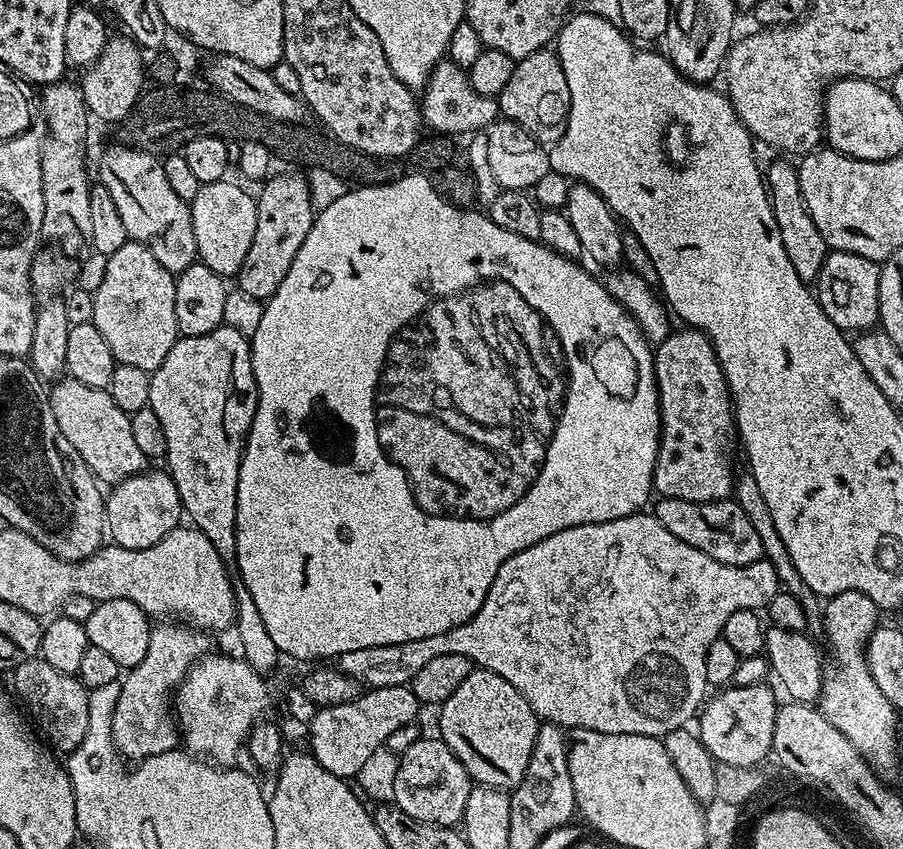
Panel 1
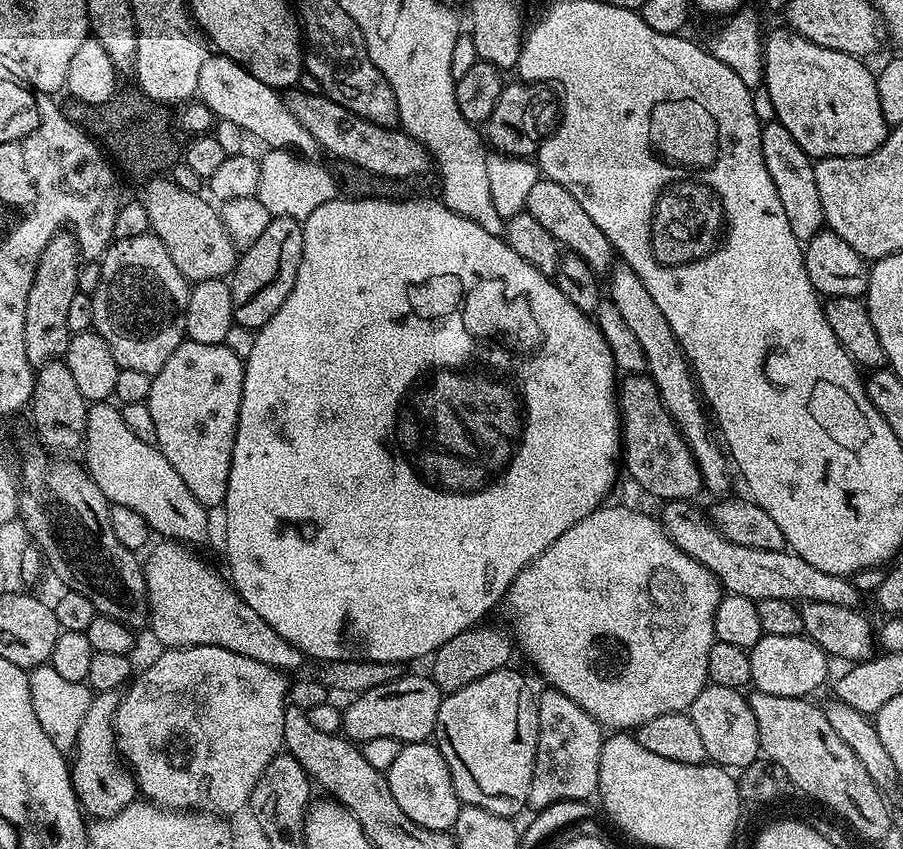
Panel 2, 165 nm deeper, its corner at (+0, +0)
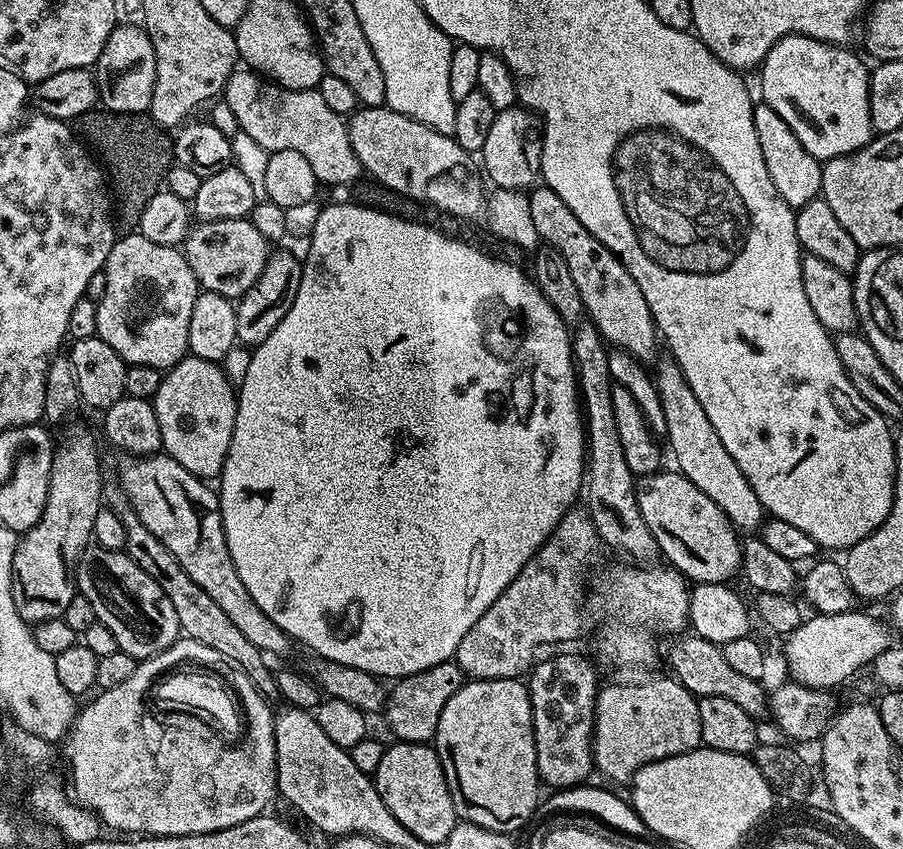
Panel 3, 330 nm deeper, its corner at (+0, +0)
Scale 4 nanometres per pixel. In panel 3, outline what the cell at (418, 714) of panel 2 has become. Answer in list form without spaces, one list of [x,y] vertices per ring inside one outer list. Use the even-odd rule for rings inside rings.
[[[454,662],[430,666],[430,670],[422,670],[413,676],[397,679],[391,685],[382,709],[382,716],[388,719],[388,728],[395,739],[409,744],[422,744],[431,741],[436,735],[438,718],[442,718],[442,709],[450,702],[450,694],[459,690],[465,683],[464,671]]]

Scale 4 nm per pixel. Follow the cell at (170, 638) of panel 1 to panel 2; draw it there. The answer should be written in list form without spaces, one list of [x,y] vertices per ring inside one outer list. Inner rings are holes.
[[[97,692],[90,702],[90,710],[78,726],[76,746],[70,753],[70,769],[73,789],[80,807],[89,817],[105,820],[114,818],[126,810],[126,806],[137,803],[136,777],[126,767],[119,748],[116,747],[116,711],[121,693]]]

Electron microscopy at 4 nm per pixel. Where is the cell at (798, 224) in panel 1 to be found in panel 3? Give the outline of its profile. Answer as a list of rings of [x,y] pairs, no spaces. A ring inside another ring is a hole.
[[[763,102],[753,107],[754,134],[758,134],[758,146],[762,146],[762,158],[766,158],[766,171],[770,174],[770,182],[778,189],[778,194],[794,210],[806,206],[806,202],[817,199],[821,195],[822,164],[815,160],[798,142],[798,134],[786,126],[786,122],[777,114],[770,105]]]

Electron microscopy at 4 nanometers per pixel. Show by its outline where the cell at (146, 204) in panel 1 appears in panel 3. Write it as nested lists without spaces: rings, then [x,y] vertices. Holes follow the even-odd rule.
[[[226,218],[225,220],[193,223],[188,229],[182,245],[184,257],[201,289],[222,294],[230,301],[244,296],[250,286],[262,274],[270,255],[270,242],[258,234],[248,218]]]

